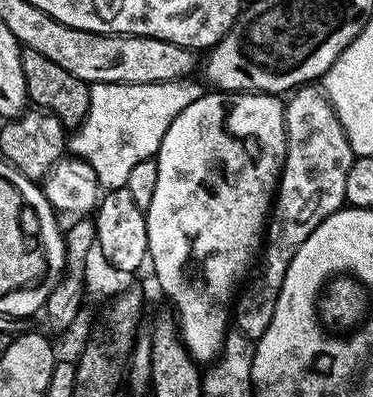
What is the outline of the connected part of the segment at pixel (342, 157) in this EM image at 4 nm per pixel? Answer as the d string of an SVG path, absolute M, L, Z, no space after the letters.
M303 84L297 87L285 99L284 105L286 162L282 165L272 213L264 230L264 249L260 254L262 271L258 275L255 273L245 283L246 291L244 286L232 303L233 325L251 340L260 339L264 332L268 332L288 264L292 264L292 256L296 256L300 244L308 240L310 233L325 218L343 209L346 200L344 184L348 181L348 168L352 168L356 157L336 116L334 105L321 85Z

